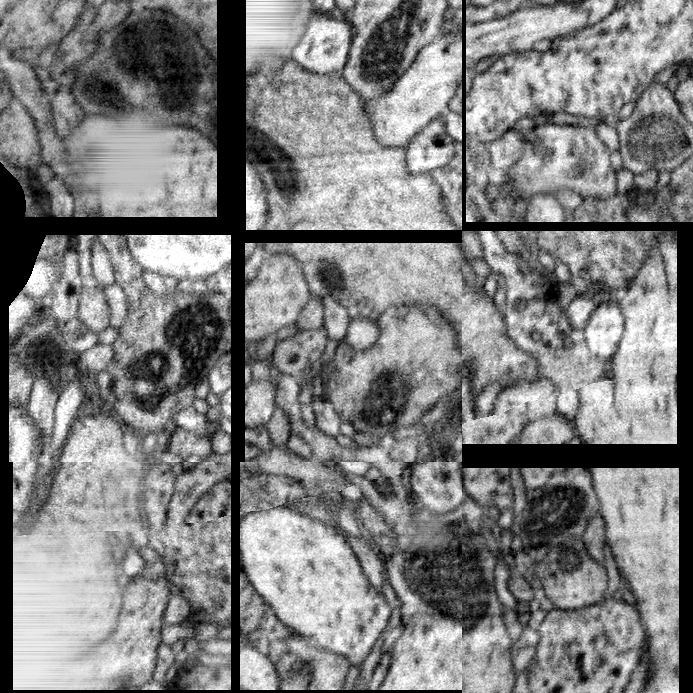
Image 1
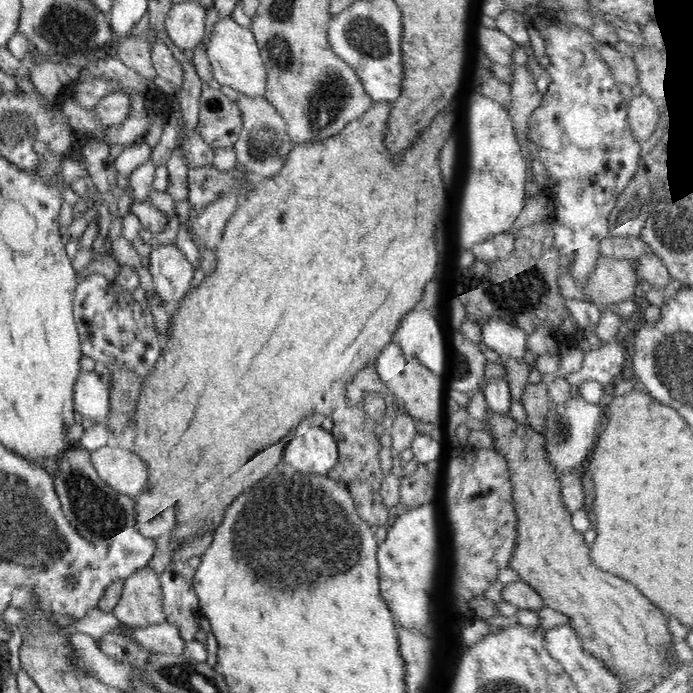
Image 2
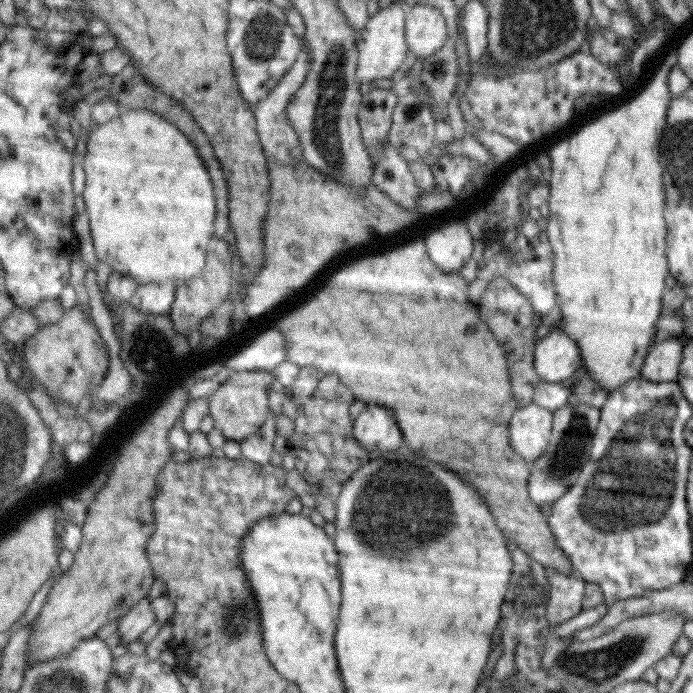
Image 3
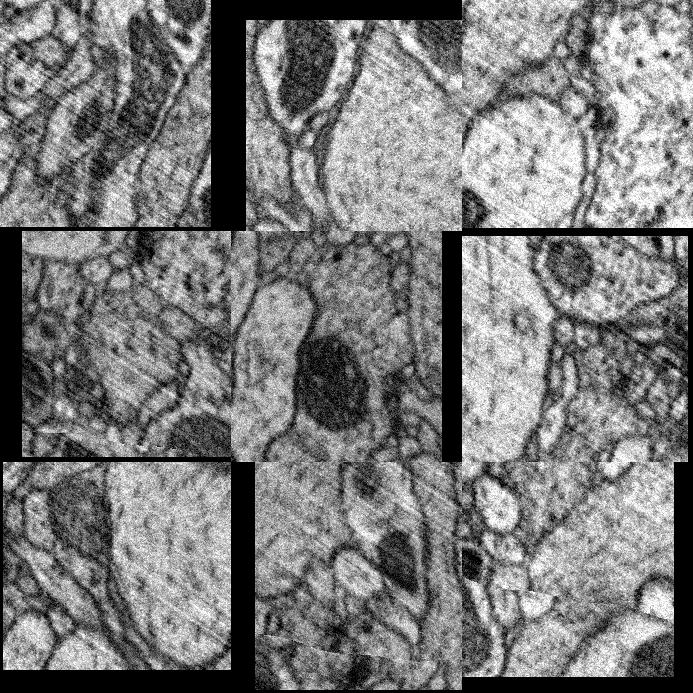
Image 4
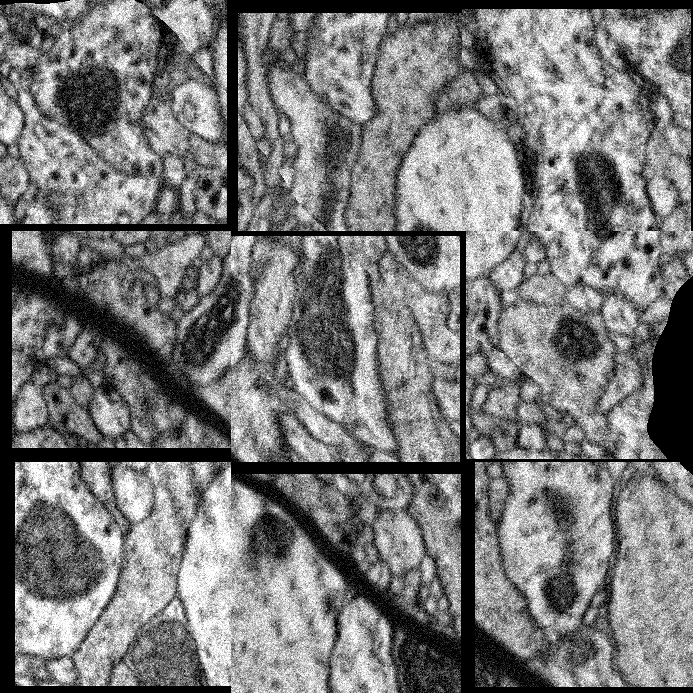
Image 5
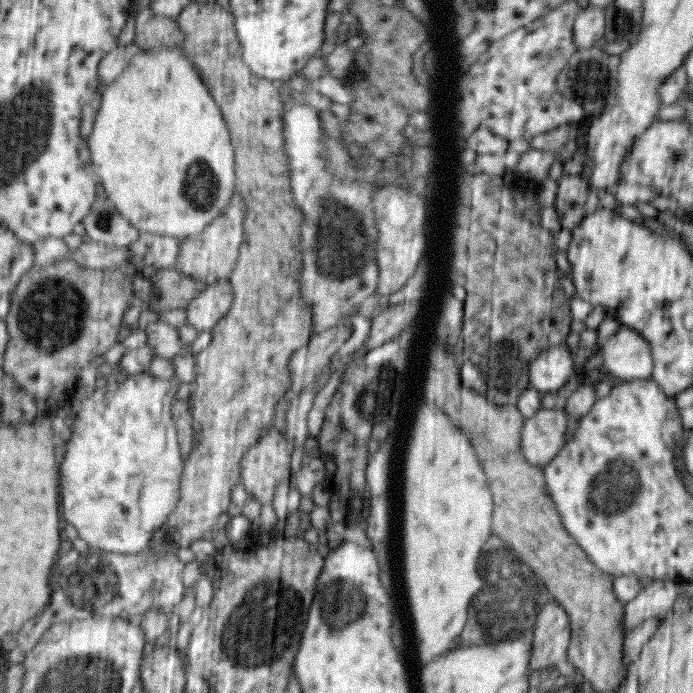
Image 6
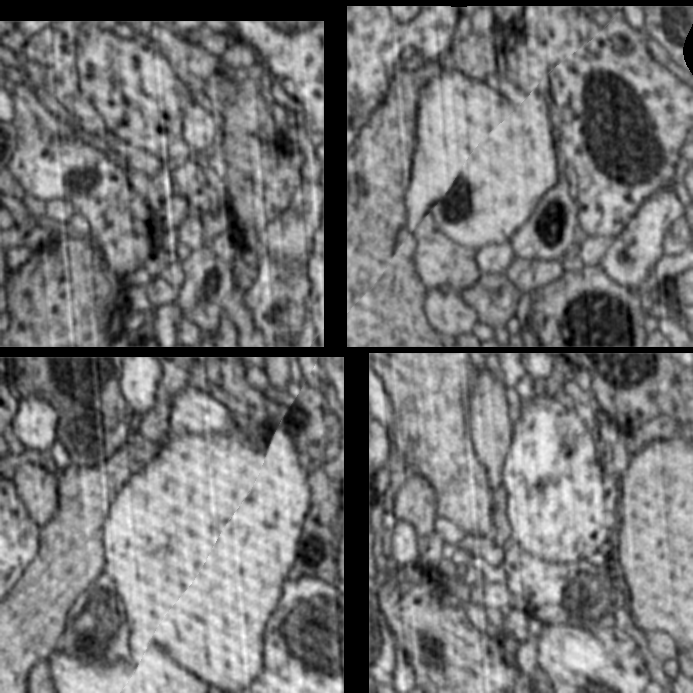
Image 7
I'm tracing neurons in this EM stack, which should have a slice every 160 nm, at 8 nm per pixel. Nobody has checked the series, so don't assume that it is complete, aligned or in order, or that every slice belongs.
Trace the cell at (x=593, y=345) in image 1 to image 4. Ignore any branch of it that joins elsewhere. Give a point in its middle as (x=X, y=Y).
(x=498, y=506)

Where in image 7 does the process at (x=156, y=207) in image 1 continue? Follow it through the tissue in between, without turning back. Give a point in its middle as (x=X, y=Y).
(x=492, y=156)

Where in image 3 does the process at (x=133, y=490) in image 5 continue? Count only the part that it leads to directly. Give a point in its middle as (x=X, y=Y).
(x=530, y=428)

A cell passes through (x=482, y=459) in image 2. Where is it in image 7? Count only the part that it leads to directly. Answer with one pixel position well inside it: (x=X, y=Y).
(x=459, y=666)

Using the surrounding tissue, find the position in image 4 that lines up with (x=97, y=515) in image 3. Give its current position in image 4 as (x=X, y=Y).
(x=284, y=116)

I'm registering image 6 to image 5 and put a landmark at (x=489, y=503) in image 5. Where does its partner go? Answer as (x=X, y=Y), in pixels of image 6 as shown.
(x=182, y=434)

